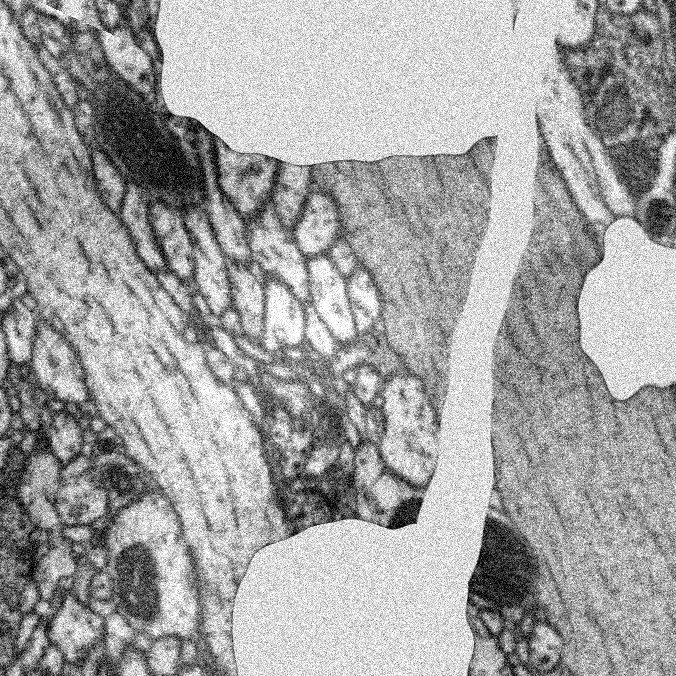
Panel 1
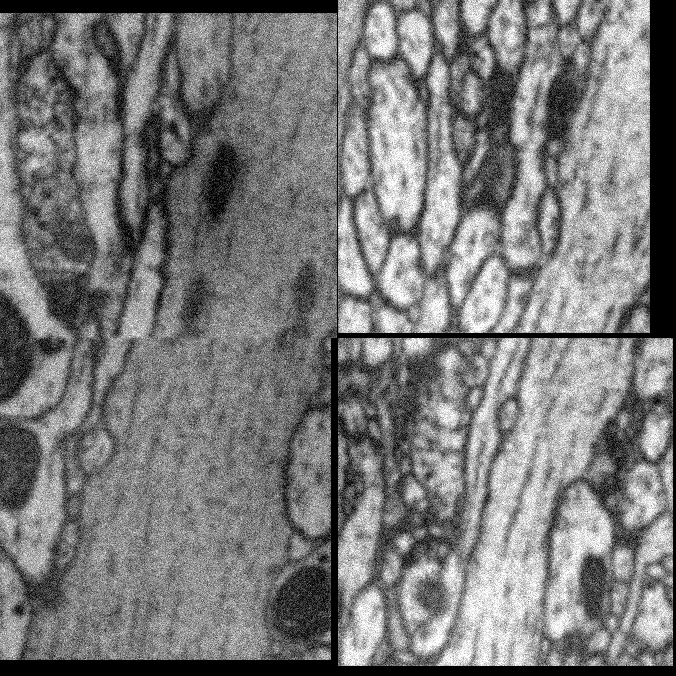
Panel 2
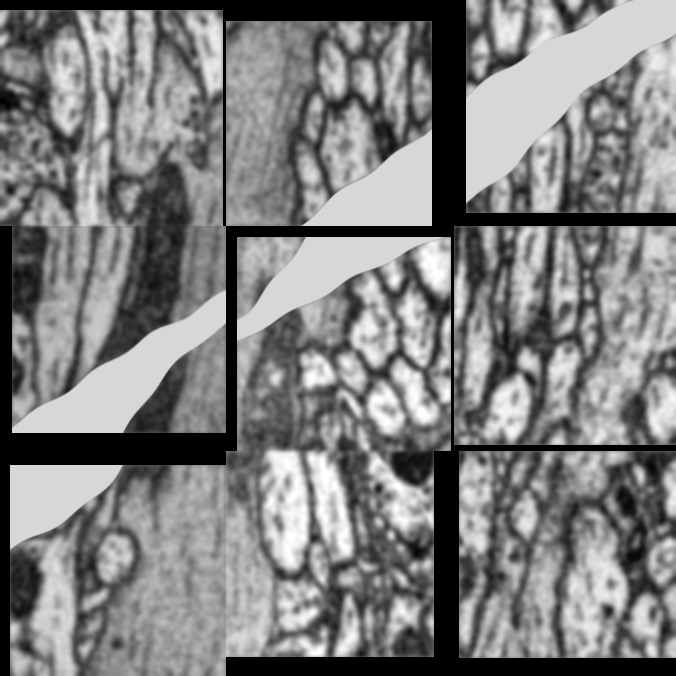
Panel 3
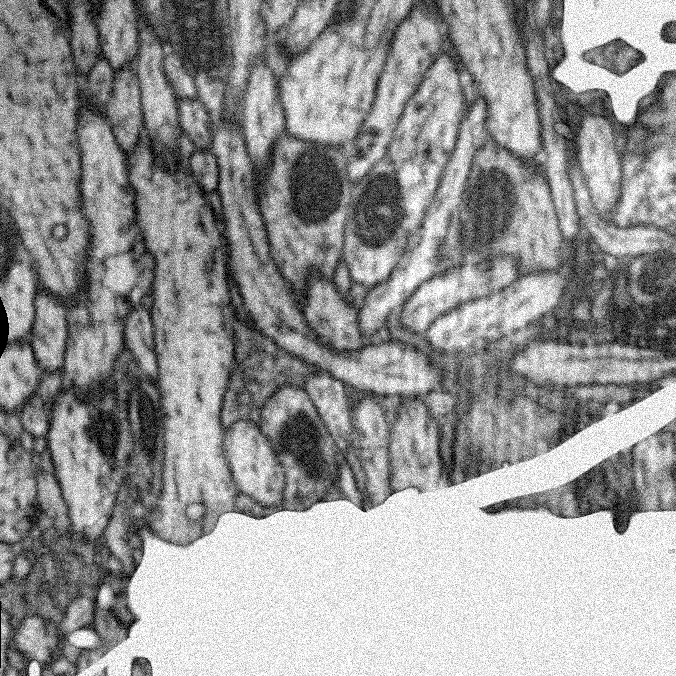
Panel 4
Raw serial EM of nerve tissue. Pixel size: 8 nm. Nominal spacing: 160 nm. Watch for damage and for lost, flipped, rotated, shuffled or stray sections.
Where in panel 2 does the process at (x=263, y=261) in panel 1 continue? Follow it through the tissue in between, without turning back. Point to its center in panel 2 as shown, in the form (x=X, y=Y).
(x=400, y=284)

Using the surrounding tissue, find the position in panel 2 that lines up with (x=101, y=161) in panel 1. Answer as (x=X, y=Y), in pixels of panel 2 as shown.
(x=547, y=186)

